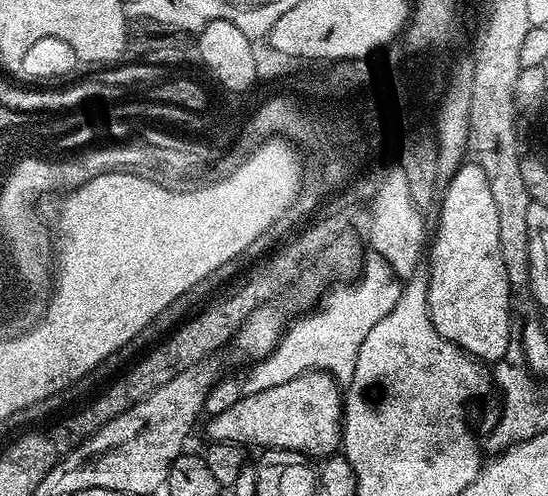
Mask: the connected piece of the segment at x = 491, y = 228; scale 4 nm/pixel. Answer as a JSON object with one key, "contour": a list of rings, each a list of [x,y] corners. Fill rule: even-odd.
{"contour":[[[474,161],[464,162],[452,179],[446,180],[439,207],[439,228],[435,240],[430,240],[431,271],[427,276],[427,300],[429,317],[441,333],[453,345],[478,359],[484,365],[494,365],[505,357],[513,342],[511,336],[511,298],[513,292],[509,285],[509,273],[505,273],[505,261],[501,261],[501,241],[497,230],[497,205],[489,190],[489,177]]]}

